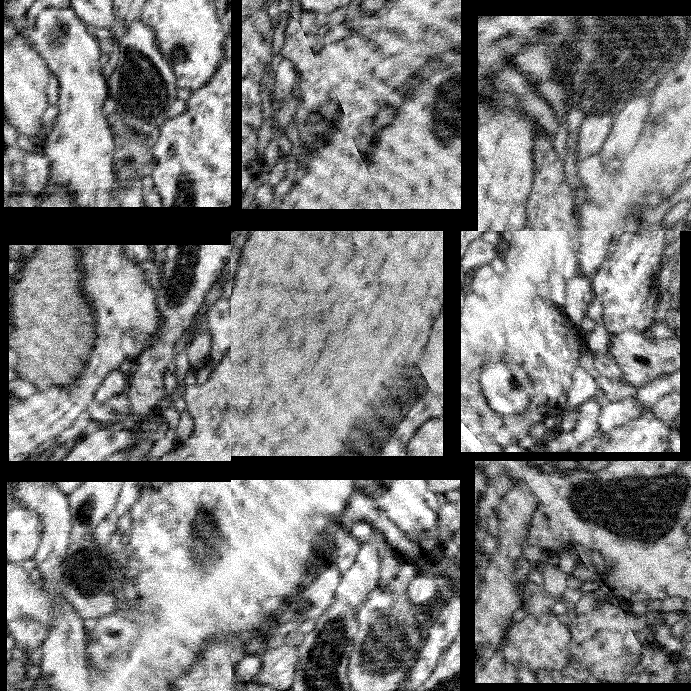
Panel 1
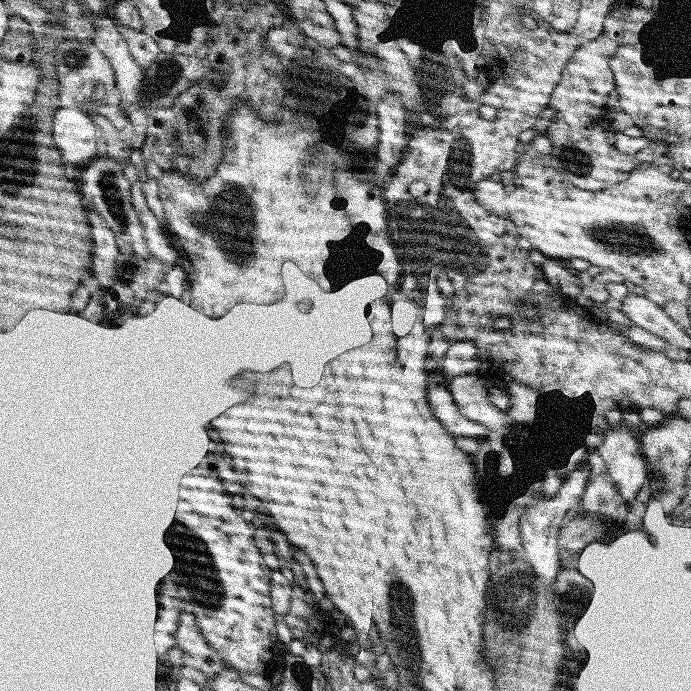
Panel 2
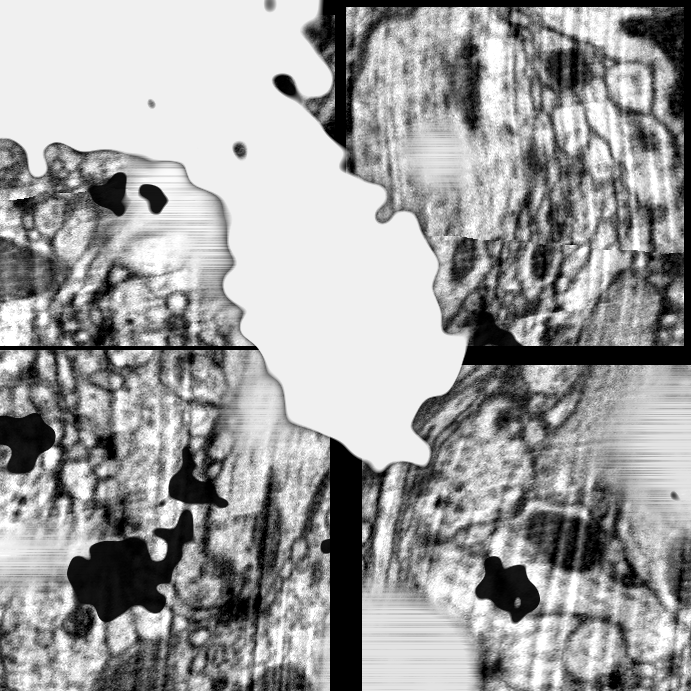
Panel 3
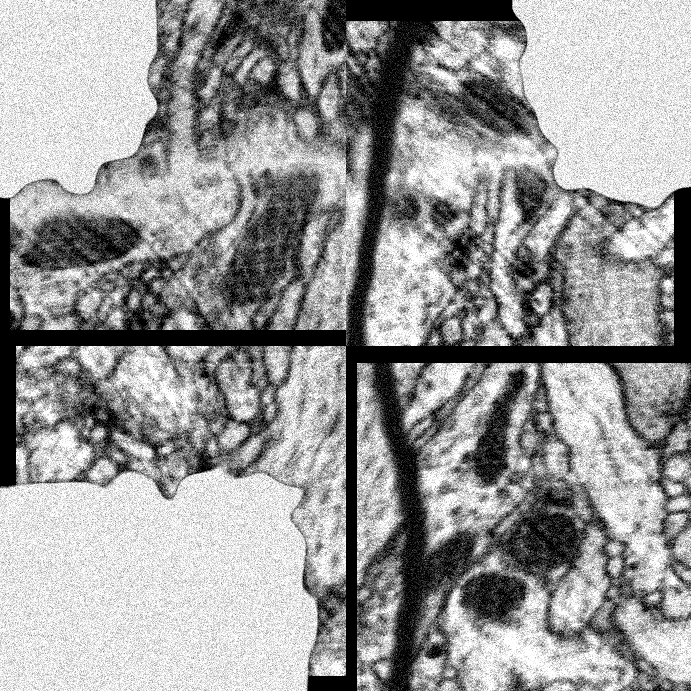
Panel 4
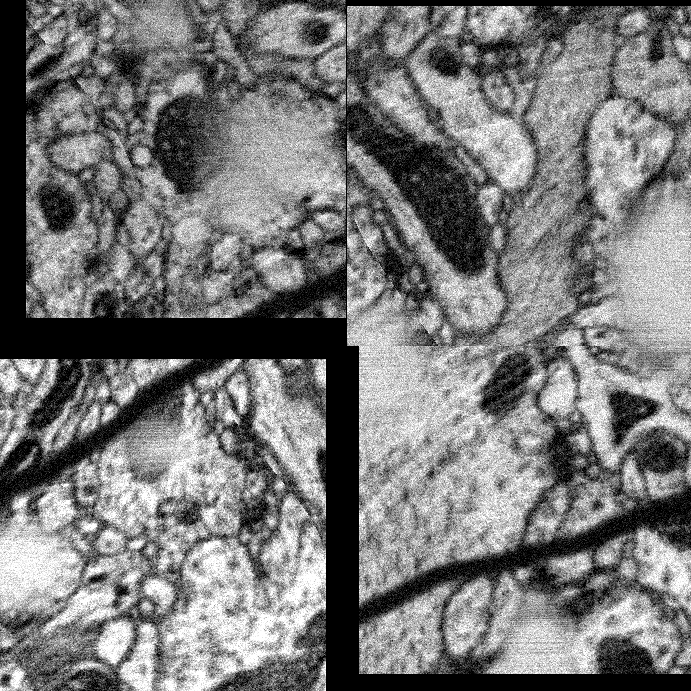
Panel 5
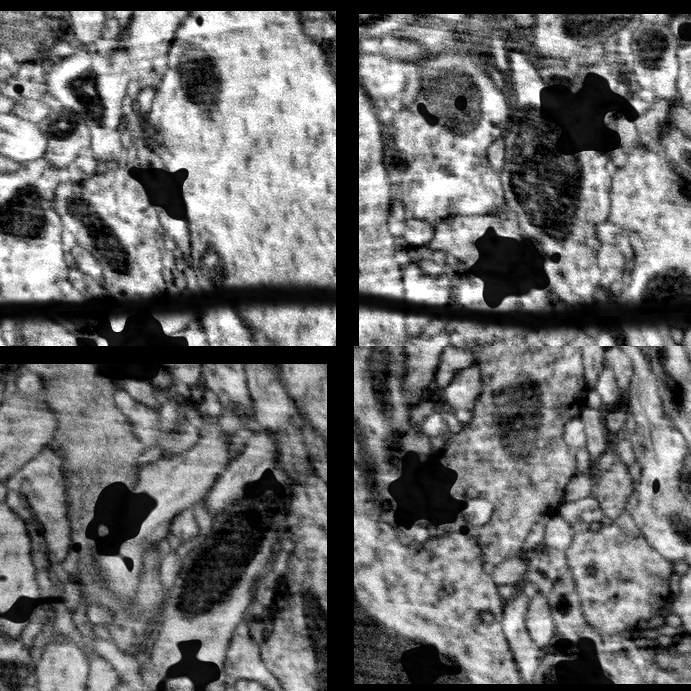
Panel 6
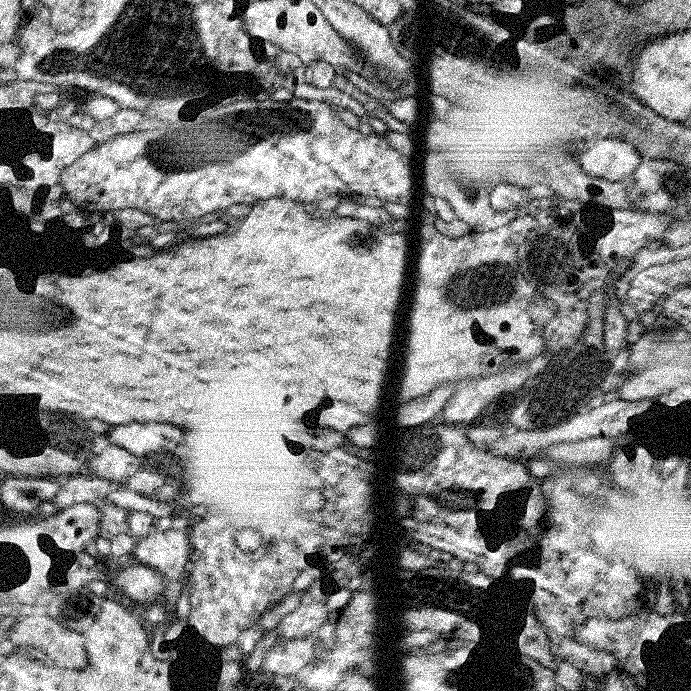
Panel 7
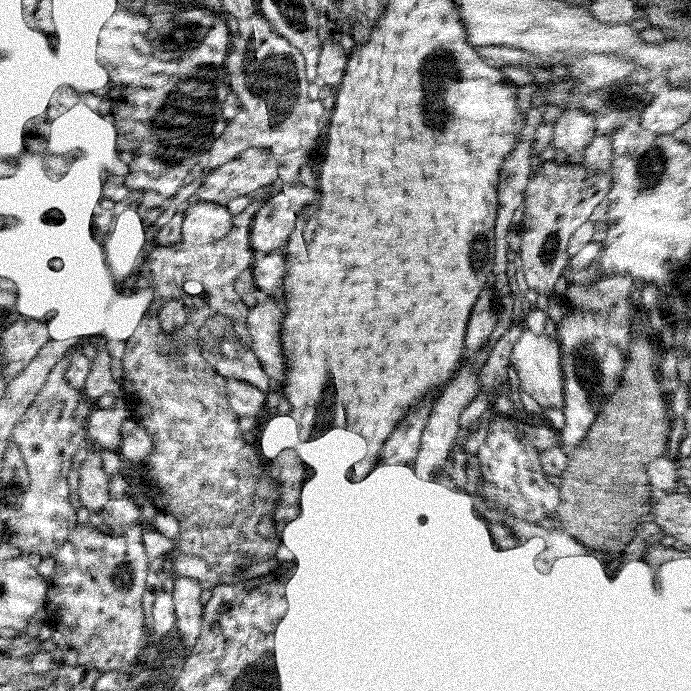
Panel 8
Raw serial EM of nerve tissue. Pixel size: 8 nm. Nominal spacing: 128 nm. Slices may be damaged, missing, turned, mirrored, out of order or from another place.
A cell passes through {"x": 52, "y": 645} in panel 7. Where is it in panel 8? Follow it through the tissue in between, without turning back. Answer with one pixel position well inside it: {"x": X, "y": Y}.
{"x": 11, "y": 592}

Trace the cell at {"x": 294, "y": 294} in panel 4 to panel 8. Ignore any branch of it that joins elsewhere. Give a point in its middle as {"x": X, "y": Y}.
{"x": 262, "y": 322}

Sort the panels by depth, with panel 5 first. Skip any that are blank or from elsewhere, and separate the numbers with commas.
5, 6, 8, 3, 1, 4, 2, 7

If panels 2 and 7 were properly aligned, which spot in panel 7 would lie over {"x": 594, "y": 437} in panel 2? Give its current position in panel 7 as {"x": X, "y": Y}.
{"x": 180, "y": 530}

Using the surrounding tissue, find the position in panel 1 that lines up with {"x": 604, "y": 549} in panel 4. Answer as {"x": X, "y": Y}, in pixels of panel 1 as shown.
{"x": 103, "y": 72}

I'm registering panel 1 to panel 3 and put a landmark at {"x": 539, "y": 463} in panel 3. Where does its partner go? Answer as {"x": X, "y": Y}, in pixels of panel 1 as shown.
{"x": 150, "y": 170}

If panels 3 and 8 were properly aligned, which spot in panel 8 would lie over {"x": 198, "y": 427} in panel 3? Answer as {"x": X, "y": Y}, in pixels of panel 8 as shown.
{"x": 240, "y": 409}

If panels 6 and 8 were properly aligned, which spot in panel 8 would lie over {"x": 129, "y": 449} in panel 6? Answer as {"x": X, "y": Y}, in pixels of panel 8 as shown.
{"x": 550, "y": 497}

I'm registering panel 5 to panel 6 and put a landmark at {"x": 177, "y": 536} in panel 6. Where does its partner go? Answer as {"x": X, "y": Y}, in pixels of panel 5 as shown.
{"x": 500, "y": 209}

